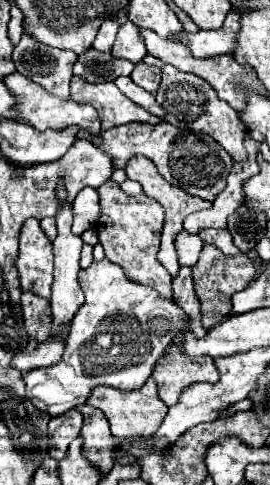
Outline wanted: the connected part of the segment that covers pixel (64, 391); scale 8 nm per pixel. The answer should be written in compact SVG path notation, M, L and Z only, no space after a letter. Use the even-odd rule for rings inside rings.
M106 258L100 262L94 260L86 272L80 270L78 282L86 294L86 302L74 318L62 360L50 368L24 374L26 396L52 416L84 404L90 388L98 384L126 392L140 388L152 374L154 364L164 354L172 336L180 330L180 318L184 318L178 304L158 296L148 286L130 282L124 270ZM86 368L98 368L98 376L86 376Z

